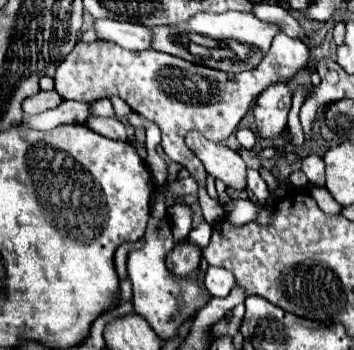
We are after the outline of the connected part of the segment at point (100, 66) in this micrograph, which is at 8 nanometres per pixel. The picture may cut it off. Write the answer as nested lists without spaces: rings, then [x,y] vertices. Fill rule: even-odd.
[[[285,33],[275,35],[269,53],[255,69],[237,75],[227,75],[225,71],[189,63],[185,59],[153,49],[129,51],[119,45],[113,45],[111,41],[93,41],[77,43],[69,57],[57,67],[53,79],[55,91],[63,99],[93,101],[109,95],[119,95],[135,113],[157,123],[161,129],[161,147],[165,155],[177,161],[181,167],[189,169],[189,173],[199,181],[198,200],[203,217],[210,225],[215,225],[224,217],[224,207],[207,194],[207,172],[203,169],[201,161],[185,145],[185,133],[189,129],[197,129],[207,139],[227,139],[261,91],[265,91],[269,85],[293,77],[307,63],[309,49],[305,47],[305,43],[301,43],[299,39],[291,39]]]

